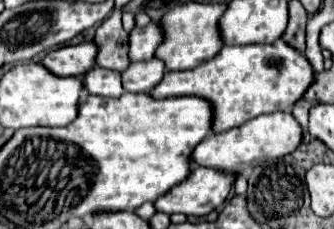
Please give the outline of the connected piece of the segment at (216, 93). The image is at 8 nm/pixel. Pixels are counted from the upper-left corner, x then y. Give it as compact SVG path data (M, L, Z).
M283 39L269 45L225 45L219 55L189 71L167 71L159 85L151 89L151 97L201 97L211 103L211 131L221 133L239 127L245 121L273 111L291 111L293 103L313 83L313 69L303 53L295 51Z

